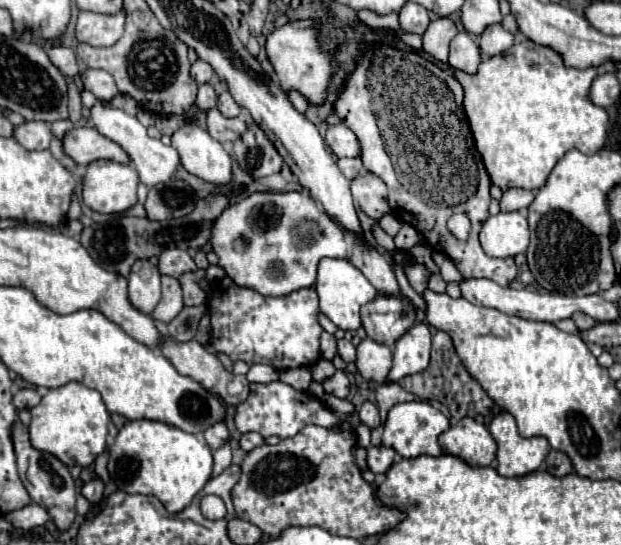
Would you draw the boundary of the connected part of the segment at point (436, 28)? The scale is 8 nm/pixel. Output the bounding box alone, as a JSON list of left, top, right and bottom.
[423,17,457,63]

